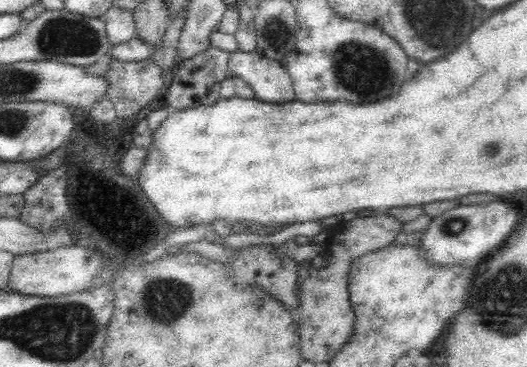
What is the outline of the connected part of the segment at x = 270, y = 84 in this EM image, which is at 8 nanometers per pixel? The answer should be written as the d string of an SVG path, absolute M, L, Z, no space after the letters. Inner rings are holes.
M237 51L230 53L228 69L253 89L255 99L268 103L295 101L291 77L279 61L255 51Z

